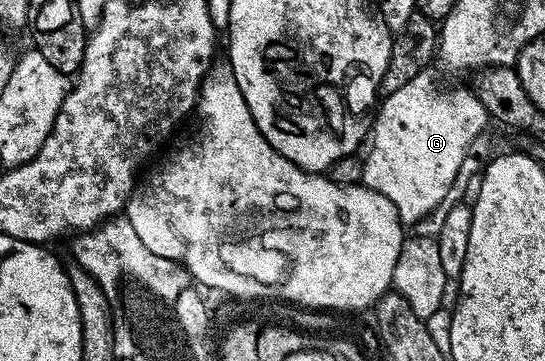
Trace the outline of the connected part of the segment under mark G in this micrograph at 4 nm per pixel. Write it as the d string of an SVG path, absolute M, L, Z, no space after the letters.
M433 71L416 74L412 82L400 86L392 95L385 97L377 109L378 117L372 120L372 139L369 141L370 153L365 153L362 166L361 183L369 191L379 192L396 206L403 225L410 226L422 220L446 195L466 160L470 143L486 128L488 117L484 102L469 89L458 90L454 96L438 88L438 80Z

